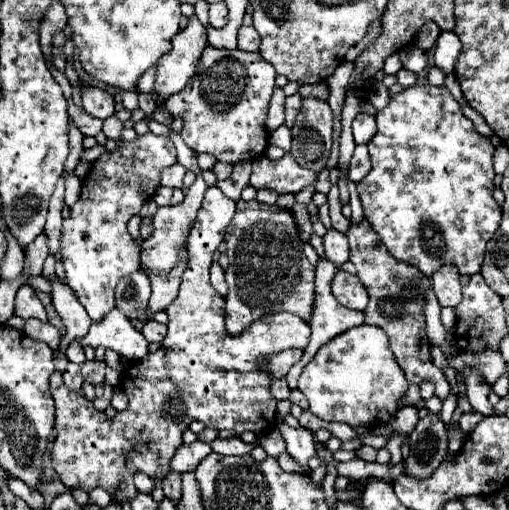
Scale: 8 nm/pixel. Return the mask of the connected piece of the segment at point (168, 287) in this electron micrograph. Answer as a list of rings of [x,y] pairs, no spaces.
[[[187,261],[179,263],[167,277],[163,275],[151,275],[151,287],[153,287],[153,295],[149,299],[149,311],[157,313],[161,309],[167,309],[167,305],[177,297],[179,291],[179,283],[181,283],[181,275],[187,267]]]

